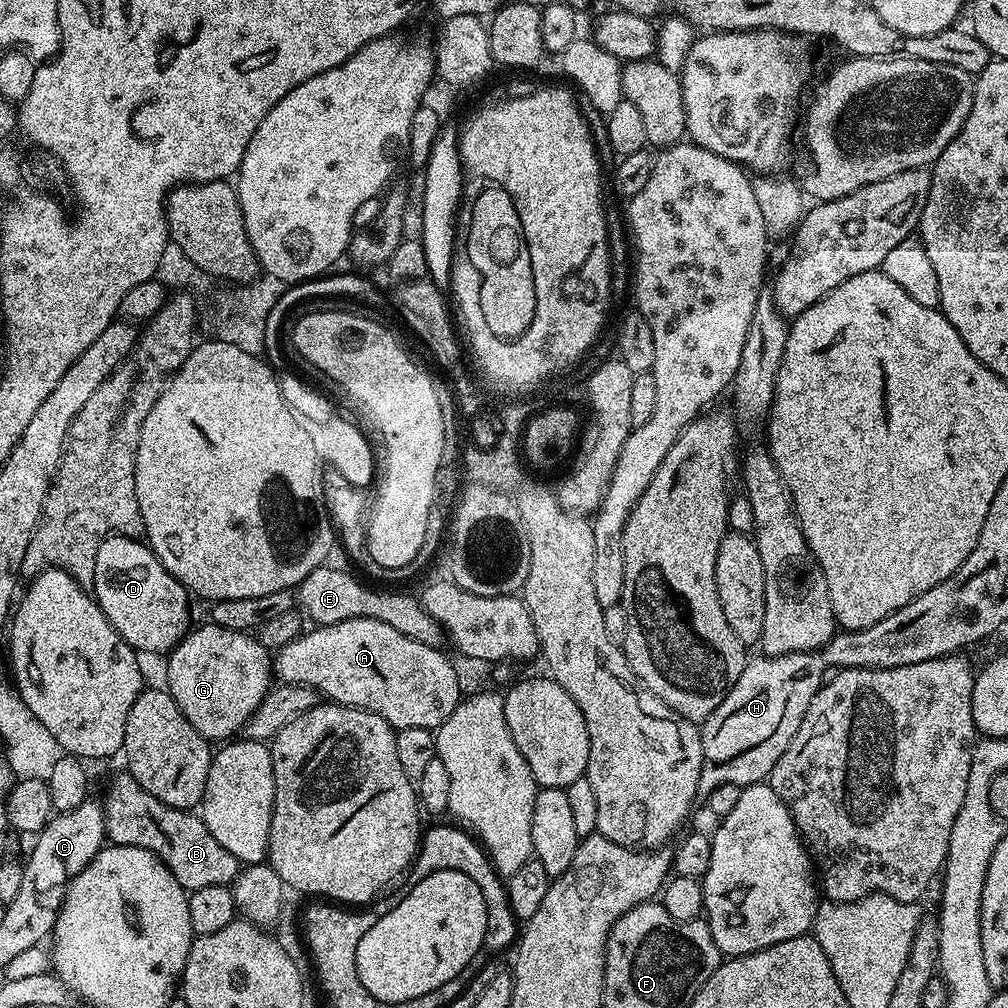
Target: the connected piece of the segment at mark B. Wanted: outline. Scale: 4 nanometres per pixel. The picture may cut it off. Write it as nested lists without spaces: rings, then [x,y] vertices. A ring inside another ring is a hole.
[[[126,770],[112,780],[108,797],[103,797],[104,831],[112,844],[134,846],[157,856],[174,874],[174,878],[185,890],[202,886],[231,885],[242,867],[238,858],[230,854],[206,830],[203,819],[187,808],[166,806],[154,794],[150,794]]]

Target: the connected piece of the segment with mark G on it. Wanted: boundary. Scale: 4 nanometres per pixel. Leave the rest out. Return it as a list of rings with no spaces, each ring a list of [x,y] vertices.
[[[205,622],[201,628],[193,627],[188,631],[167,653],[166,660],[166,691],[174,698],[178,710],[182,710],[186,722],[209,742],[231,741],[261,702],[269,699],[274,660],[255,635]]]

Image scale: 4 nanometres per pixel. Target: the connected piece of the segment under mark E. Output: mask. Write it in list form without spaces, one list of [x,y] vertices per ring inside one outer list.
[[[321,566],[315,568],[298,585],[298,608],[313,625],[337,624],[350,618],[374,618],[394,626],[398,634],[422,642],[422,646],[443,649],[446,644],[446,633],[443,626],[426,611],[423,603],[404,592],[375,592],[364,584],[359,584],[348,572],[340,568]]]

